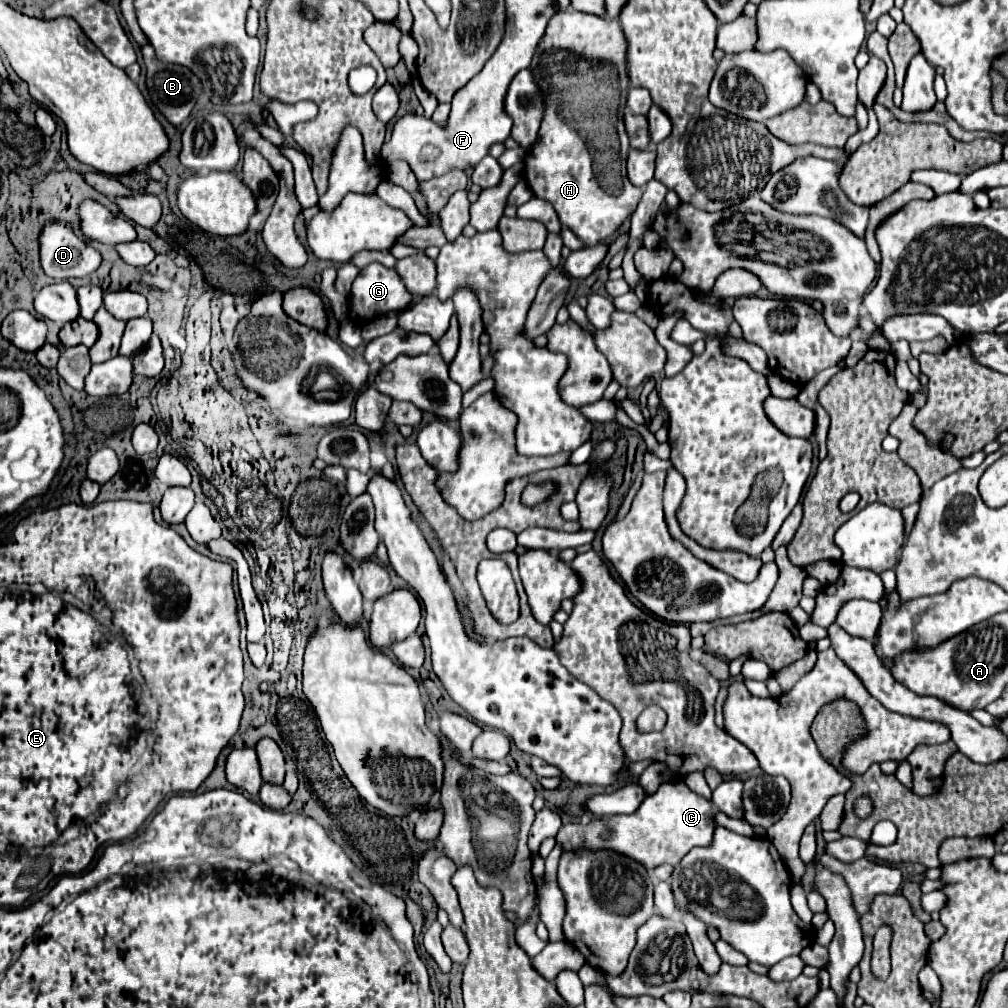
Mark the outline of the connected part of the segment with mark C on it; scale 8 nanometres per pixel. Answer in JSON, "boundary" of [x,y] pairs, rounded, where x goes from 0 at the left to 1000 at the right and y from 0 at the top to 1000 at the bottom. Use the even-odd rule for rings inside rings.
{"boundary":[[[669,772],[667,776],[663,778],[657,778],[649,788],[645,788],[637,798],[635,802],[629,806],[629,808],[615,808],[615,810],[607,810],[605,815],[601,817],[599,812],[589,812],[583,819],[577,819],[577,817],[562,817],[556,821],[554,829],[552,829],[552,835],[556,835],[560,839],[560,843],[571,843],[571,841],[577,841],[577,839],[583,839],[587,843],[593,843],[593,841],[605,841],[605,843],[611,843],[619,849],[625,849],[629,853],[633,853],[635,857],[639,857],[641,861],[651,861],[655,857],[665,857],[665,859],[673,859],[673,855],[690,839],[704,839],[706,835],[706,827],[708,827],[708,810],[710,810],[710,804],[706,802],[706,796],[692,790],[690,786],[687,786],[679,774],[673,774]]]}

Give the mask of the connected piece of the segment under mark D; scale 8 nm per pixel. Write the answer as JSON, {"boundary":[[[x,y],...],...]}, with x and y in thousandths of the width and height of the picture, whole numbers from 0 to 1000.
{"boundary":[[[46,218],[40,230],[40,262],[46,274],[54,278],[67,278],[67,276],[83,276],[97,268],[101,254],[97,248],[87,244],[81,236],[73,232],[73,228],[63,218]]]}

